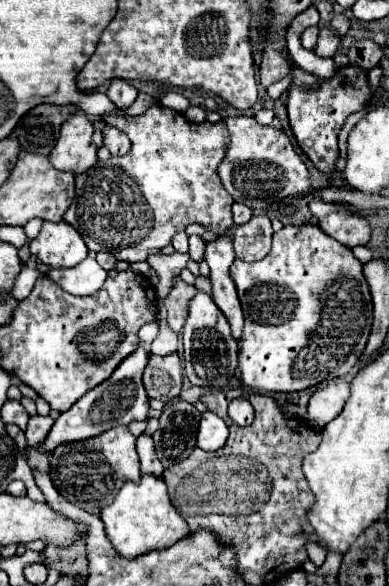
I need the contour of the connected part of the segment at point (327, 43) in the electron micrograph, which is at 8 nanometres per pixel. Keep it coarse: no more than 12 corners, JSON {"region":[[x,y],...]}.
{"region":[[330,24],[320,26],[314,52],[330,58],[338,50],[340,34]]}

